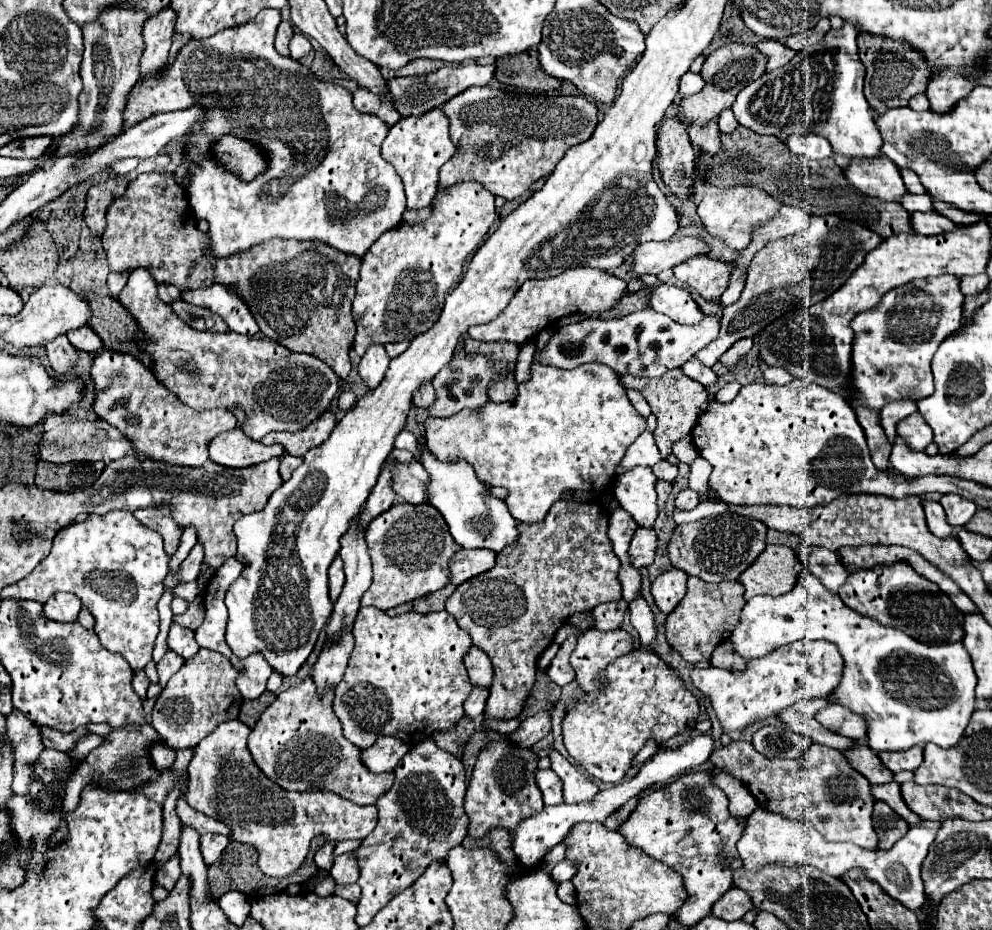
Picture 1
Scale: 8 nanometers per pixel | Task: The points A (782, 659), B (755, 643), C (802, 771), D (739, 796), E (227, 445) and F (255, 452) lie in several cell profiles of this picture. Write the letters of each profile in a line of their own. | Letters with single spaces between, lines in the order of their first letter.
A
B
C
D
E F

